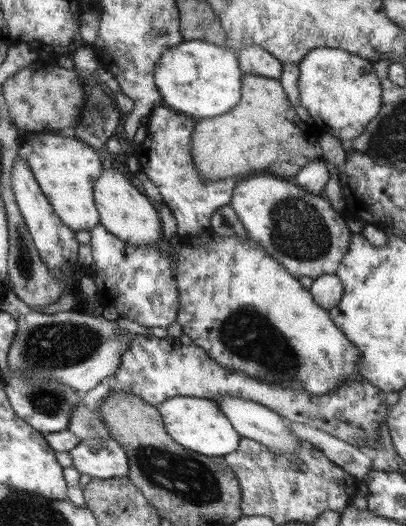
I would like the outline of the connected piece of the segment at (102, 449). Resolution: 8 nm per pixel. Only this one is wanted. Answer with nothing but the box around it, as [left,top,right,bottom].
[70,437,130,479]

